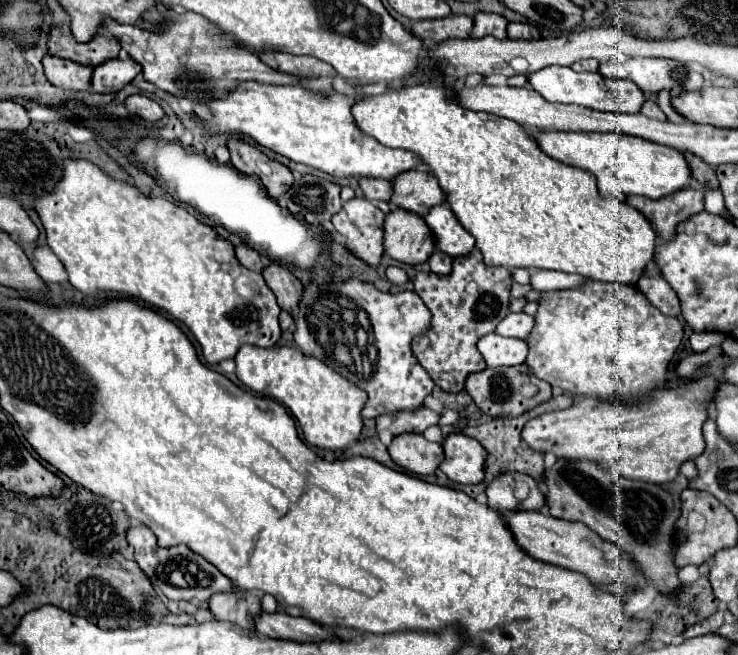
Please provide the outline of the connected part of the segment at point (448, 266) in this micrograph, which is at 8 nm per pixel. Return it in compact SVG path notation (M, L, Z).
M436 250L436 252L430 256L428 264L430 264L432 272L436 272L436 274L448 274L448 272L452 272L452 258L450 258L448 254L440 252L440 250Z

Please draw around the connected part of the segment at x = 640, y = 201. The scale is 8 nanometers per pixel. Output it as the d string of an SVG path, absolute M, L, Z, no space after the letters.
M686 188L660 200L630 194L628 204L646 216L662 242L668 242L676 236L676 224L680 224L680 220L704 210L704 192L704 188Z

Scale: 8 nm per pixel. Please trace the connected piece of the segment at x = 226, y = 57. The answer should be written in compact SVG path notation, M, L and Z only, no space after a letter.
M158 6L156 10L144 12L142 18L158 28L150 30L116 24L116 20L104 20L100 34L116 38L120 46L130 54L130 58L138 60L144 78L170 94L180 94L192 102L198 102L224 96L236 86L238 80L258 80L264 84L298 84L294 76L286 76L278 70L268 68L254 52L244 46L236 46L232 38L218 34L218 30L212 28L208 20L194 12L176 14L174 10Z

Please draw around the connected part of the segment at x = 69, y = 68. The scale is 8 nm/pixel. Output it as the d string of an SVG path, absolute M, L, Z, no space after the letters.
M44 56L42 60L46 78L64 90L86 90L92 80L92 66L84 66L72 60L62 60L54 56Z

